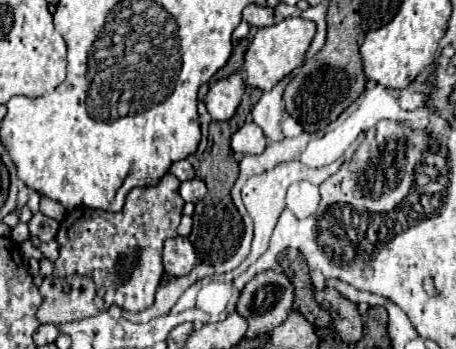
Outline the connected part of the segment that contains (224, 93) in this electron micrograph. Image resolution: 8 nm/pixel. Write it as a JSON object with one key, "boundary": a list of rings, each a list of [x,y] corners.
{"boundary":[[[239,72],[215,82],[205,96],[205,106],[207,106],[207,112],[211,114],[211,118],[217,122],[229,120],[241,102],[243,90],[245,90],[245,84],[243,84],[243,78]]]}

